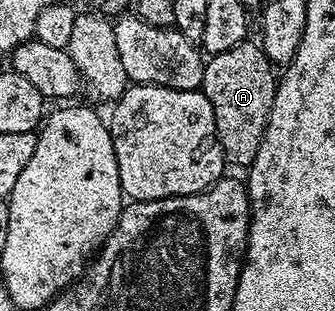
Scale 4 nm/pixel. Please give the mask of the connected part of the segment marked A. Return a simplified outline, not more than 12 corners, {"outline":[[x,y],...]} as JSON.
{"outline":[[249,38],[205,60],[230,165],[255,162],[278,79]]}

